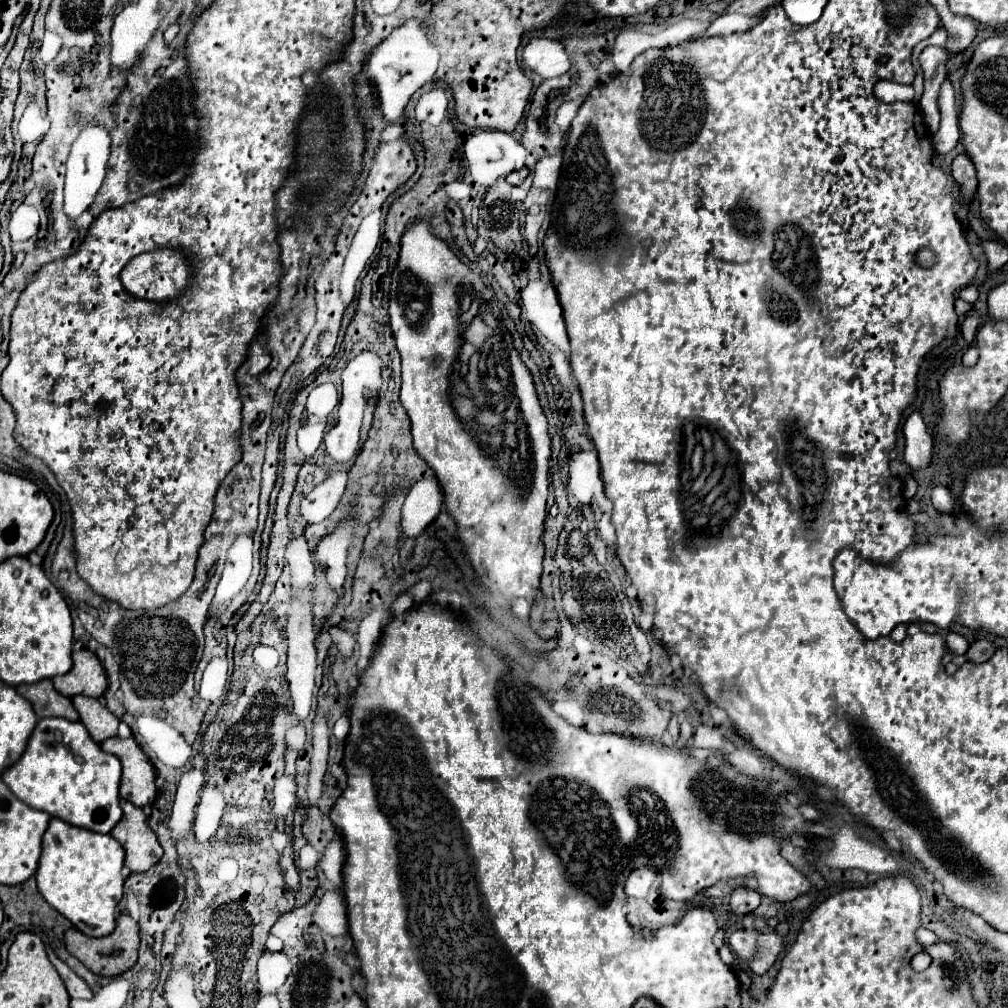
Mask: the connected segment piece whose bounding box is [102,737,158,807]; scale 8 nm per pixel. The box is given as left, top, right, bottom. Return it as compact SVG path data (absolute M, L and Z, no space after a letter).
M112 737L102 743L106 753L116 755L122 761L122 783L120 783L120 797L132 801L136 807L144 807L154 803L156 799L156 769L134 741L134 737L120 739Z

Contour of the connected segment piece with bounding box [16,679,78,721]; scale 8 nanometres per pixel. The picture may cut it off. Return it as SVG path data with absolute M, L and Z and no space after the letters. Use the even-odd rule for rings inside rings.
M50 679L32 683L32 685L18 685L16 691L32 703L38 719L44 719L44 717L64 717L68 721L78 719L78 713L74 709L72 701L68 697L60 695L54 689Z

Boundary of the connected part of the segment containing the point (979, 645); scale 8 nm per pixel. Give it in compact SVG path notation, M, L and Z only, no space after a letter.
M978 639L978 641L976 641L974 645L970 645L970 649L966 651L966 659L972 661L972 663L984 663L984 661L988 661L988 659L992 657L994 651L996 651L996 649L994 649L994 645L992 645L990 641Z

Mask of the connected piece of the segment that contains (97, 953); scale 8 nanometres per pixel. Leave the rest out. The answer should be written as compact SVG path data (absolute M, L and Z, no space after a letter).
M120 913L120 917L116 919L116 929L112 935L108 937L88 937L84 933L80 933L78 929L68 929L64 939L66 939L66 949L78 959L82 961L92 973L102 975L102 977L116 977L122 975L124 971L128 971L130 967L136 965L138 961L138 945L140 945L140 929L138 923L128 915L128 913Z

